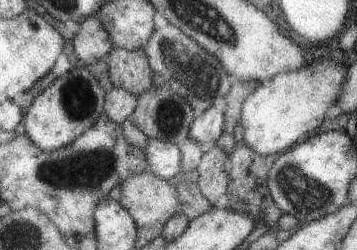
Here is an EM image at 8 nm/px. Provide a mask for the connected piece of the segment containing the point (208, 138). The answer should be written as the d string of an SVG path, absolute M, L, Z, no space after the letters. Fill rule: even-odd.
M221 103L204 111L190 124L188 138L204 145L213 145L224 131L224 111Z

